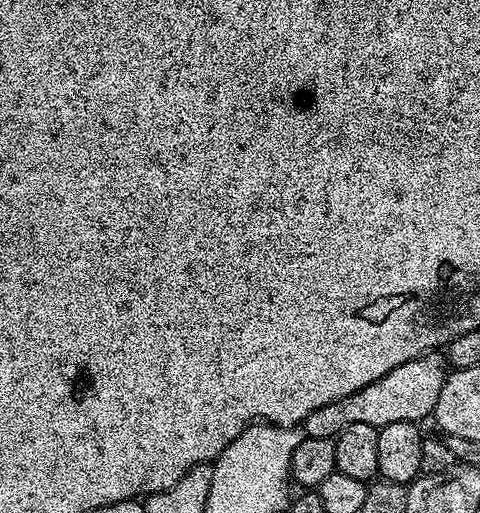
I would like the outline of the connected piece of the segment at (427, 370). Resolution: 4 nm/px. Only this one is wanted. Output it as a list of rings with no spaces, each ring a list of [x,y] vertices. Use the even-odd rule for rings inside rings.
[[[439,351],[428,352],[425,356],[419,356],[410,362],[402,362],[402,366],[394,366],[394,370],[390,370],[390,374],[382,374],[382,378],[378,378],[378,382],[370,382],[370,386],[362,386],[362,390],[358,390],[338,402],[330,402],[330,406],[322,406],[318,410],[314,410],[314,414],[310,414],[303,422],[305,436],[331,440],[352,423],[365,423],[382,429],[390,426],[390,422],[424,422],[427,416],[429,419],[435,413],[438,394],[442,394],[444,379],[448,377],[449,373],[447,367],[440,368],[440,355]]]

